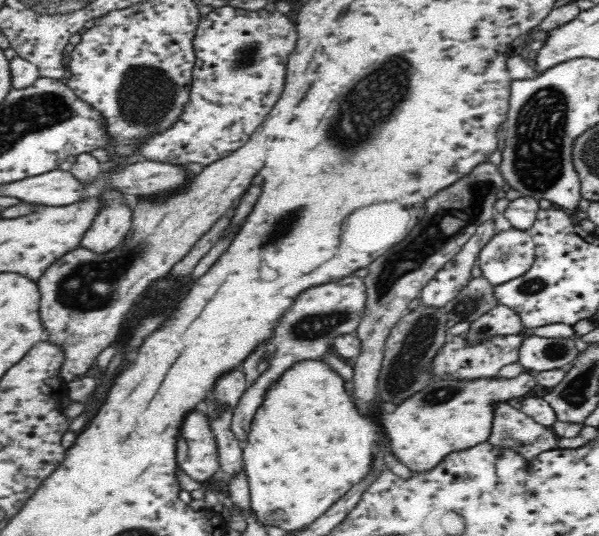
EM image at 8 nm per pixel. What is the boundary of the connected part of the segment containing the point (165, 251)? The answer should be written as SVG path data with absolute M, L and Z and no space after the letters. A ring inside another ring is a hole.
M251 139L247 145L243 145L243 147L240 147L231 155L228 155L219 161L215 161L212 165L206 166L203 169L203 172L200 175L193 177L188 184L188 187L180 193L174 194L173 196L165 199L134 201L132 205L133 219L131 223L131 230L129 231L127 237L125 237L125 240L121 241L121 244L114 247L110 252L97 253L91 251L90 249L79 247L79 249L75 249L75 251L71 251L71 253L63 255L61 259L57 259L53 265L49 265L49 269L47 269L47 271L45 271L45 273L43 273L37 281L42 295L39 317L42 319L43 327L46 331L45 340L61 348L62 357L64 357L59 370L59 377L61 379L63 379L66 383L69 383L76 378L83 377L87 369L89 369L89 367L93 367L93 363L95 363L97 356L101 353L101 351L103 351L105 347L109 347L109 344L112 341L116 341L115 339L117 335L119 335L121 325L125 323L127 315L131 313L131 307L133 307L133 305L135 305L135 301L137 301L137 299L139 299L139 297L147 291L147 287L161 278L167 278L169 276L169 271L171 271L171 269L173 269L173 267L175 267L181 259L185 259L185 255L187 255L187 253L195 247L197 241L199 241L206 232L209 232L211 227L219 221L219 218L225 212L228 212L234 203L252 187L250 184L253 179L255 179L255 177L260 174L260 171L265 168L265 153L267 153L267 151L265 151L259 143L255 143L255 139Z

